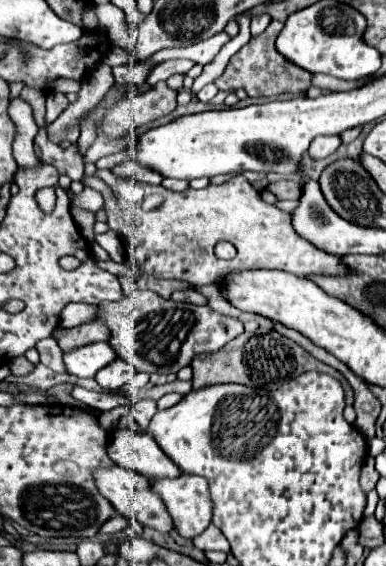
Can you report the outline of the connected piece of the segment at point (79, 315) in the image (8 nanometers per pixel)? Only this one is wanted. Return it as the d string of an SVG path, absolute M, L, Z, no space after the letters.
M69 303L65 305L65 309L61 311L61 327L69 329L69 327L77 327L83 325L87 321L91 321L97 313L97 307L93 305L79 305L79 303Z

